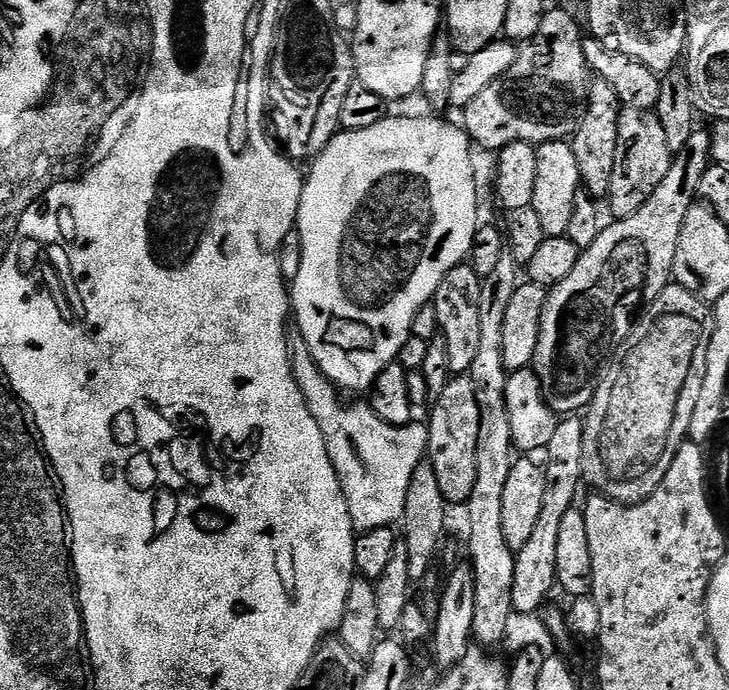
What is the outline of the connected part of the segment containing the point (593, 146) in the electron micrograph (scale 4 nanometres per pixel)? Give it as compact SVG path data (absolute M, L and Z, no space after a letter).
M597 79L589 89L586 111L580 120L580 127L570 137L574 158L578 158L578 174L583 191L594 198L607 197L610 182L614 178L614 154L618 154L618 122L621 111L618 94L614 94L606 81Z

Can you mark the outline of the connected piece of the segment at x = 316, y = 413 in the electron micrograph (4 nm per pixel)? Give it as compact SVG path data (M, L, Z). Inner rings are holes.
M285 327L284 339L286 358L292 366L292 382L298 386L314 422L318 422L318 430L322 430L330 462L338 474L342 494L350 510L353 528L357 533L361 533L399 525L406 510L406 493L410 491L410 478L414 478L414 470L418 470L418 466L426 460L427 423L413 422L406 426L390 426L390 422L382 422L382 418L374 414L371 403L344 404L345 397L341 389L332 384L326 374L322 374L299 328Z

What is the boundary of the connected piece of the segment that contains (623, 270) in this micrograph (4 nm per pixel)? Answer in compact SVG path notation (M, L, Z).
M697 130L690 134L686 146L675 153L670 174L650 194L646 206L630 218L613 219L612 225L601 227L594 246L583 249L578 266L570 270L570 278L562 278L549 291L546 306L542 310L542 326L538 334L538 350L531 362L538 382L542 386L544 400L557 414L576 414L592 403L600 377L616 348L630 334L638 310L655 300L673 279L674 254L678 250L678 234L686 214L697 203L702 174L712 164L712 134L708 130Z

